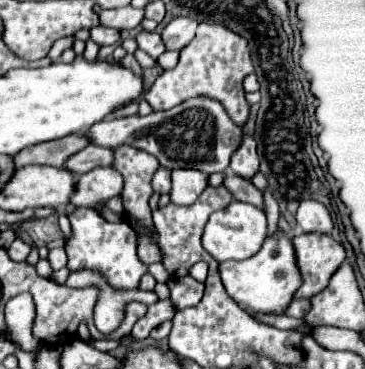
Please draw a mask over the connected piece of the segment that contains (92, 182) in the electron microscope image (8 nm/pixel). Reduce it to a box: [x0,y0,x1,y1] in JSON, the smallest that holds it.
[71,167,123,209]

